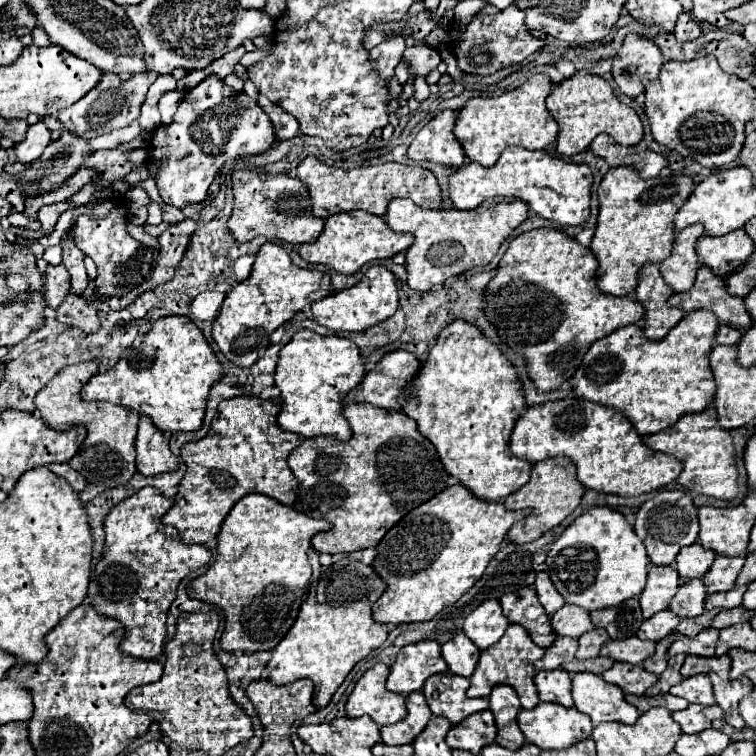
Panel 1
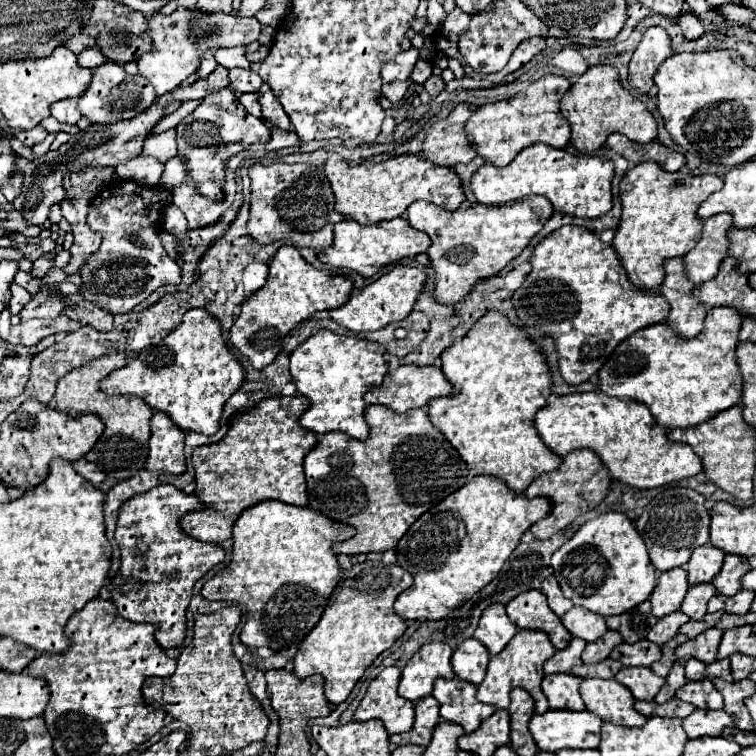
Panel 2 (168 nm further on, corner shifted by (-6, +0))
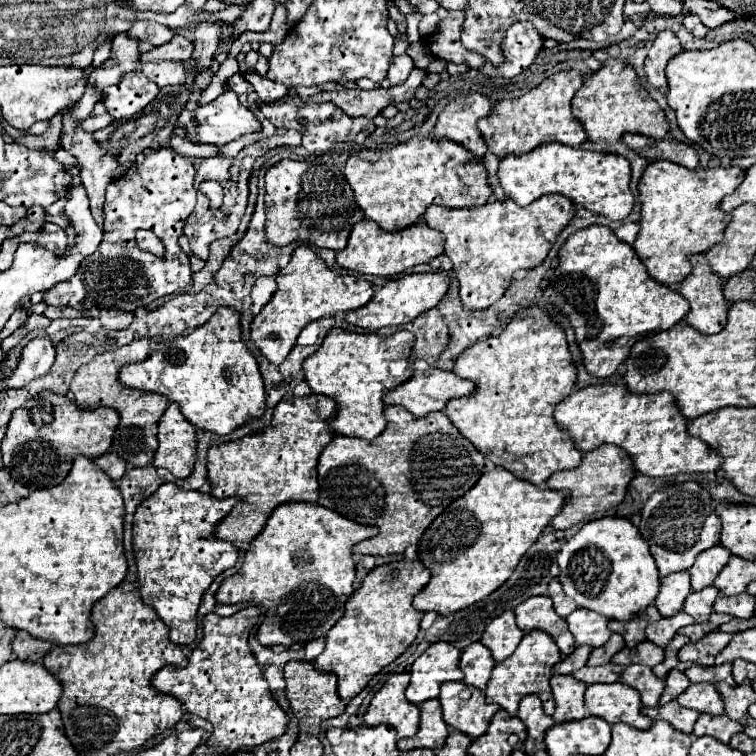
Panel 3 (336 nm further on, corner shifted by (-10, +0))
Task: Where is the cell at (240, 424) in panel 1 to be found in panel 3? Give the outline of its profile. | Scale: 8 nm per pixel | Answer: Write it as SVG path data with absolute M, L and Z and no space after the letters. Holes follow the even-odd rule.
M325 395L285 397L273 413L273 423L237 441L213 445L207 451L207 481L219 499L239 497L239 505L215 527L215 537L223 541L251 541L265 525L271 511L289 501L317 503L317 457L333 439L327 421L335 413L335 401Z

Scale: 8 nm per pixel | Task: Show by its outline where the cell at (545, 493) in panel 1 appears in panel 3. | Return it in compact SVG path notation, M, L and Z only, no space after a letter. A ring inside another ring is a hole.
M601 445L599 449L593 449L593 451L585 453L579 467L569 469L569 471L553 473L547 479L545 485L551 487L551 489L567 491L569 497L567 497L567 503L563 507L563 513L559 513L551 521L551 527L553 529L569 529L569 527L581 523L583 519L587 519L587 517L591 517L595 513L607 511L611 507L617 507L623 501L627 485L629 485L633 475L635 475L635 471L633 471L631 459L617 445Z

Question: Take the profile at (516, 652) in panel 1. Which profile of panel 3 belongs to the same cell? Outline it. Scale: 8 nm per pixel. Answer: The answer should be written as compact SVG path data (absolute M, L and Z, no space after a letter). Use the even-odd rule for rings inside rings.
M531 631L531 633L527 633L521 639L521 643L517 645L517 649L513 651L513 655L493 667L491 679L489 679L487 689L485 689L485 701L487 703L497 703L509 715L517 715L517 705L519 705L521 697L525 697L529 693L535 693L543 701L545 713L553 715L555 703L553 703L549 679L553 675L551 673L551 665L555 665L559 659L561 659L559 647L555 645L555 641L551 641L551 637L547 633L543 633L543 631Z

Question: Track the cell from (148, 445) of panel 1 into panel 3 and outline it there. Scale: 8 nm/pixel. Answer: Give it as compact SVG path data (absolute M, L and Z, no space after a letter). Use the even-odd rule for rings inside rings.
M171 403L159 419L159 447L153 465L169 469L175 477L185 479L195 463L195 427L181 415L179 407Z

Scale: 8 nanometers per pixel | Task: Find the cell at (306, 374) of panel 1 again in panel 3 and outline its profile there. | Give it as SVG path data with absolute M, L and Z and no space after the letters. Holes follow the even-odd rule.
M331 329L325 335L319 349L303 361L303 375L313 393L327 395L337 403L337 411L329 423L335 433L359 437L359 439L367 439L367 441L373 441L377 435L383 433L383 429L385 429L383 407L385 405L381 399L387 391L391 391L393 387L401 385L403 381L407 381L411 377L413 369L409 367L411 365L409 357L411 357L413 341L415 341L415 337L409 331L395 331L389 337L381 337L377 333L351 333L345 329Z

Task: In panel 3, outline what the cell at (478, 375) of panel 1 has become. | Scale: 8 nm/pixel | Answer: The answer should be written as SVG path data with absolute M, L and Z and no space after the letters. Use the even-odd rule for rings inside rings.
M527 307L517 311L497 337L487 337L467 347L455 359L453 373L475 381L477 389L467 397L451 399L445 407L445 415L459 429L459 433L463 433L463 437L467 437L487 457L487 461L515 473L533 485L543 485L555 471L573 469L581 463L581 453L575 449L573 441L557 429L553 419L555 405L571 393L571 387L575 387L575 367L563 329L555 325L541 307Z

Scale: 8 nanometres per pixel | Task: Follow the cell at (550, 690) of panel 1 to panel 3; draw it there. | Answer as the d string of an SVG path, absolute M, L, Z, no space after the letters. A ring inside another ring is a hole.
M553 675L551 677L551 691L555 697L553 719L557 723L583 719L589 715L589 711L583 703L585 687L587 685L577 681L573 675Z

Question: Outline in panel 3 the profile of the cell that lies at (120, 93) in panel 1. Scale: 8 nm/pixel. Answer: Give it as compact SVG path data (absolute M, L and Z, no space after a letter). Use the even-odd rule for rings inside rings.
M125 73L121 81L113 87L107 87L103 93L103 103L107 107L107 113L113 119L127 119L135 117L139 109L145 109L155 99L155 93L159 93L159 87L153 81L147 81L143 73Z

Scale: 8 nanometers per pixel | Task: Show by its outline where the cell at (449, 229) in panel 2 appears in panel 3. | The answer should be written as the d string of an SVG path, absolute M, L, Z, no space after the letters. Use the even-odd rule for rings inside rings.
M545 195L531 205L515 205L511 199L503 201L487 201L481 207L467 207L467 209L449 209L439 205L429 205L423 213L423 221L445 235L445 255L453 261L453 273L459 281L459 297L463 307L467 309L487 309L493 305L509 287L513 273L519 269L533 269L537 267L549 253L555 243L557 233L571 221L573 217L573 203L563 195Z

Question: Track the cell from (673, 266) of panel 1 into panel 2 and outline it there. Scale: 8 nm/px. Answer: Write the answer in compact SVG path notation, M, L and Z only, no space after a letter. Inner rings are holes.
M719 213L711 219L707 219L703 223L703 237L699 239L699 243L683 257L683 263L685 263L685 269L687 269L687 277L693 281L693 283L705 283L709 281L711 277L717 275L719 271L719 265L721 261L727 257L727 249L729 249L729 239L727 239L727 233L731 231L733 227L733 221L731 221L731 215L729 213Z

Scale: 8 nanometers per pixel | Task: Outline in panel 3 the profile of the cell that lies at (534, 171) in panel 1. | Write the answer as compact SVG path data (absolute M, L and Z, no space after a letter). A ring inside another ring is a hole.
M543 143L535 147L531 153L521 157L505 157L497 169L499 183L509 199L517 205L529 205L531 201L559 193L587 211L605 215L607 219L619 221L625 219L633 209L633 195L629 191L631 169L629 161L621 155L613 153L597 153L587 149L571 149L561 143Z

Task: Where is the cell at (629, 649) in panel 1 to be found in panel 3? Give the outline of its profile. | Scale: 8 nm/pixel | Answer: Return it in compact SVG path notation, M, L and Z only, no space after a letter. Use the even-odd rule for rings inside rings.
M643 641L639 643L637 647L629 649L621 649L619 653L615 653L613 657L613 663L619 663L619 665L631 665L631 663L641 663L641 665L647 665L647 667L655 667L657 663L661 663L665 657L663 649L651 641Z

